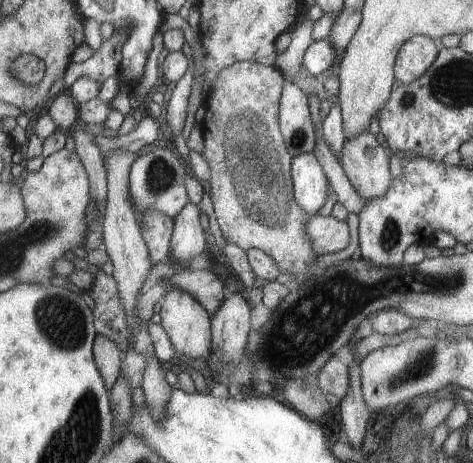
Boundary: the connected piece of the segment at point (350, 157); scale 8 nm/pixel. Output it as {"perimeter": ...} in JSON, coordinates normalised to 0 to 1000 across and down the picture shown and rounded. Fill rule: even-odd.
{"perimeter":[[[772,279],[757,296],[729,298],[721,328],[719,356],[753,415],[774,434],[810,425],[829,376],[820,371],[820,333],[795,294]]]}

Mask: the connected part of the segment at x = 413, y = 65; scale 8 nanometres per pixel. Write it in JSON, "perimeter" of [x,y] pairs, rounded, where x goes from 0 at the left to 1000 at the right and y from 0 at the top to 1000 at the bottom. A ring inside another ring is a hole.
{"perimeter":[[[879,76],[854,91],[835,134],[835,173],[869,181],[888,171],[928,123],[928,89],[899,76]]]}

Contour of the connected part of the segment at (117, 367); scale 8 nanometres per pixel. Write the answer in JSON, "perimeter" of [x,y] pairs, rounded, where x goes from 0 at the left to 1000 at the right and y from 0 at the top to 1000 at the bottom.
{"perimeter":[[[211,724],[201,741],[201,786],[224,821],[224,834],[237,838],[249,819],[258,790],[258,760],[230,730]]]}

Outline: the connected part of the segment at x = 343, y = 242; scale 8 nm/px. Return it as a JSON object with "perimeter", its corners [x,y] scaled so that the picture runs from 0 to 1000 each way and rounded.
{"perimeter":[[[664,464],[649,475],[647,497],[674,551],[710,546],[732,538],[738,523],[738,488],[732,477],[717,479],[702,467]]]}

